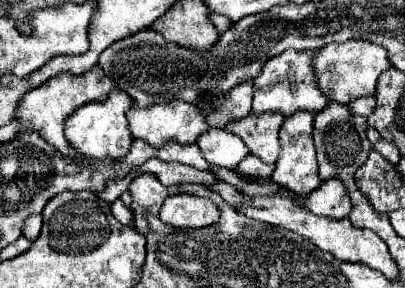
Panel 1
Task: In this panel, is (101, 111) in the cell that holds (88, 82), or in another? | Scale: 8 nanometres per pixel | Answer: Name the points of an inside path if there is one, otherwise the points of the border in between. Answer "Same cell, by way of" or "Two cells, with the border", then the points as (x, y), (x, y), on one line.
Two cells, with the border (97, 163), (93, 158), (81, 155), (76, 149), (73, 149), (65, 135), (65, 123), (82, 106), (90, 102), (105, 102), (108, 94), (117, 87)

